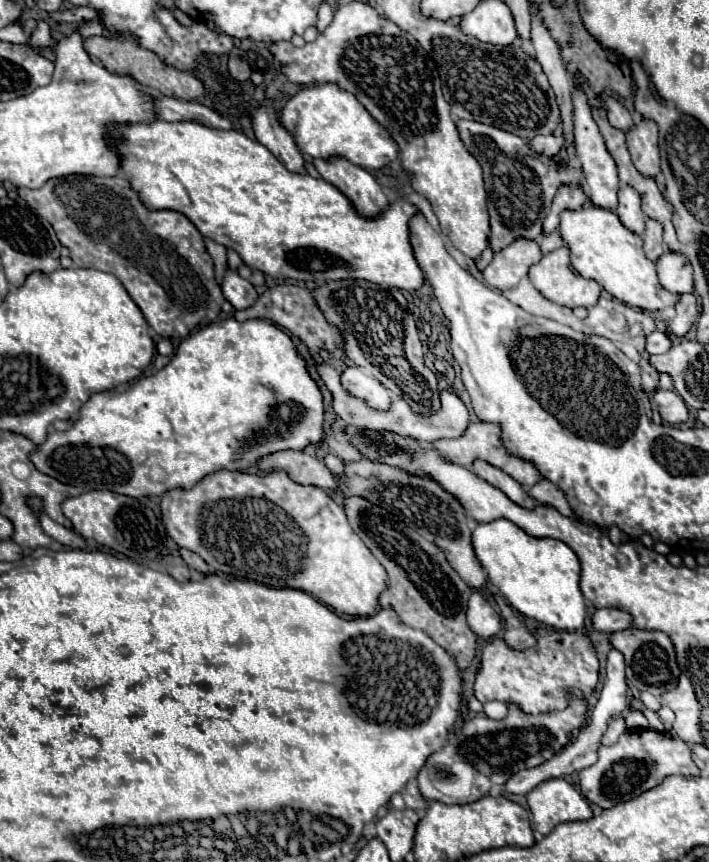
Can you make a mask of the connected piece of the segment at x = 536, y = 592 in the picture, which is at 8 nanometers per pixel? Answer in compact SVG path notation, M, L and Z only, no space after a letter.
M501 518L477 524L473 530L473 548L489 580L521 614L555 630L583 628L587 606L579 588L581 566L577 554L565 542L529 536L513 522Z

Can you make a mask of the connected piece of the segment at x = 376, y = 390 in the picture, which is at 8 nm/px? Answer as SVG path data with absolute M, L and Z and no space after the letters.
M357 366L345 368L341 374L341 384L351 396L363 400L373 410L389 410L391 406L389 390L373 376L363 374L363 370Z

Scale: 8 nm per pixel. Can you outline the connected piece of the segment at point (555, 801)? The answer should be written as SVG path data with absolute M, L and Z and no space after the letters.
M563 778L541 782L527 794L527 802L533 814L533 828L543 836L561 822L589 820L593 816L587 800Z

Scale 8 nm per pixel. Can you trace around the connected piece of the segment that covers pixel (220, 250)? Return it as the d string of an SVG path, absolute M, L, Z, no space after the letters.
M205 238L205 248L211 254L211 258L215 260L215 276L217 276L217 282L221 282L221 278L223 278L223 274L227 270L227 248L217 244L211 238Z

